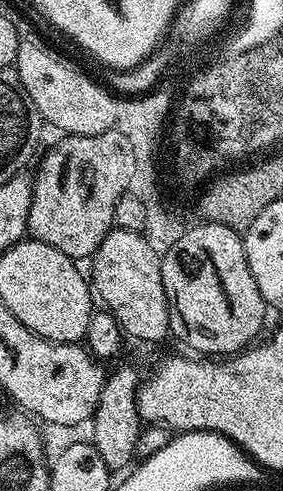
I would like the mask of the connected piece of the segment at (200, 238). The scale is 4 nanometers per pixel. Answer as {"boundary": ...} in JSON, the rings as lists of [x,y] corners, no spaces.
{"boundary":[[[200,221],[197,227],[189,226],[178,237],[174,247],[163,254],[160,268],[162,289],[166,289],[170,313],[171,334],[177,335],[189,347],[189,352],[200,357],[231,357],[245,350],[263,329],[266,304],[262,293],[258,293],[258,285],[254,285],[254,273],[250,273],[250,265],[246,261],[241,232],[226,225]]]}

